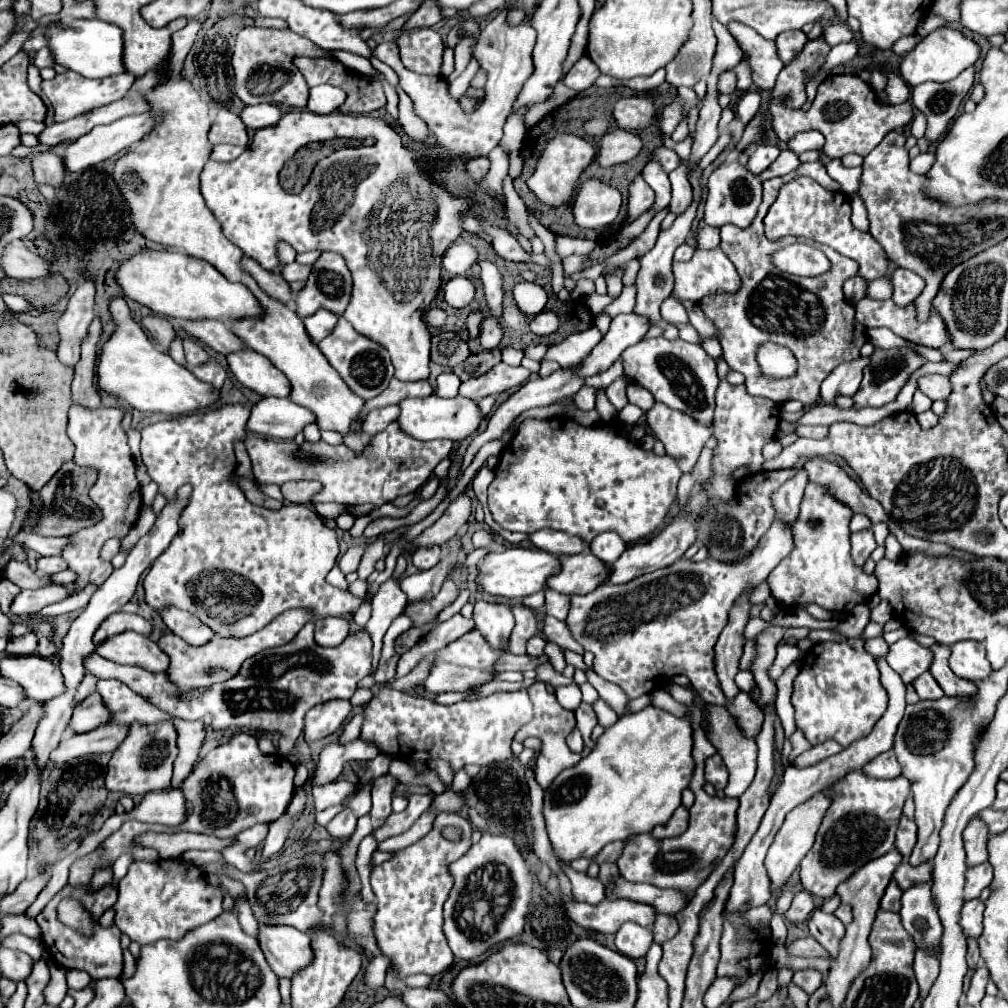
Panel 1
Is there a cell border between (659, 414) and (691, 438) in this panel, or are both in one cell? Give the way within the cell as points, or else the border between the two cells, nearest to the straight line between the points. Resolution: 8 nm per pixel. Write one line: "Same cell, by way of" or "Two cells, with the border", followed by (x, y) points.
Same cell, by way of (677, 425)

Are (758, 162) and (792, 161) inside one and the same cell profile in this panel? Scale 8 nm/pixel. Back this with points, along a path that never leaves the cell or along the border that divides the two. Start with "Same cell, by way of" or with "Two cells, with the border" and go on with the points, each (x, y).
Two cells, with the border (759, 175), (762, 174), (765, 170), (767, 170), (767, 168), (771, 166), (771, 164), (775, 162), (777, 158), (779, 158), (780, 152)

